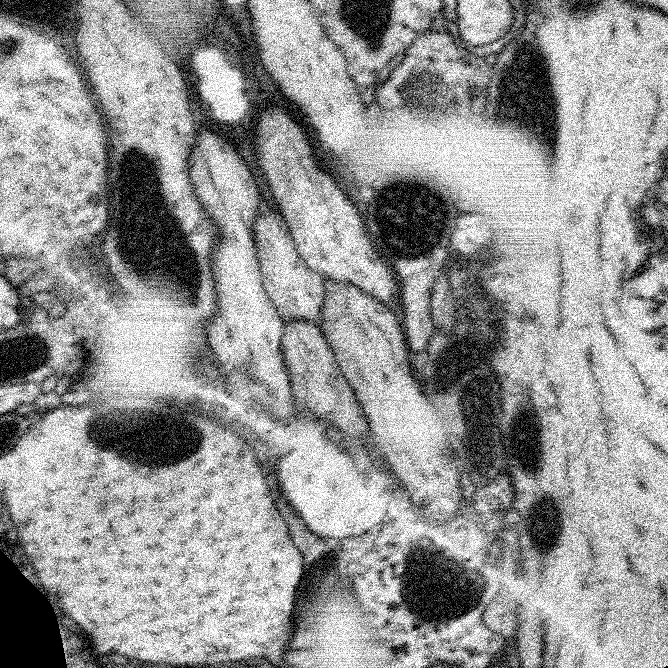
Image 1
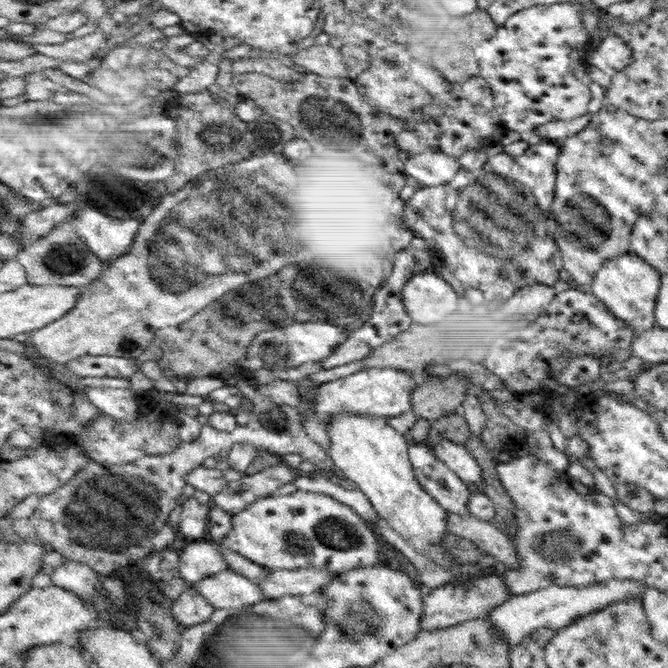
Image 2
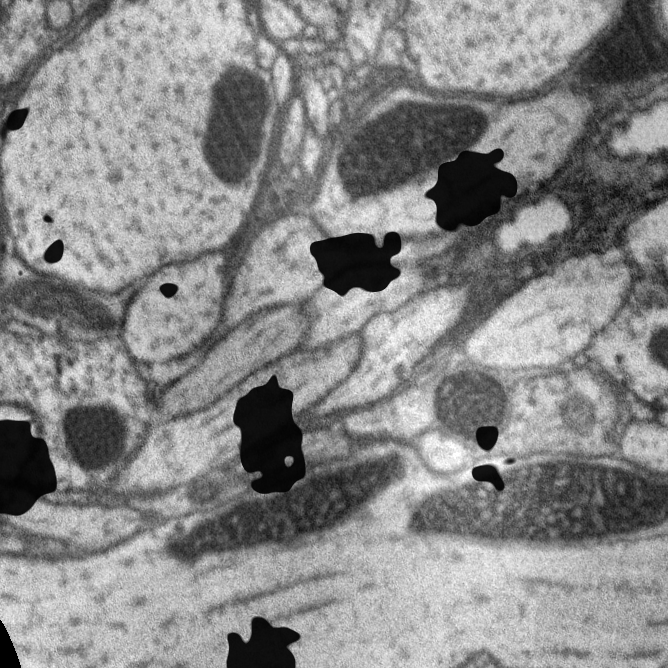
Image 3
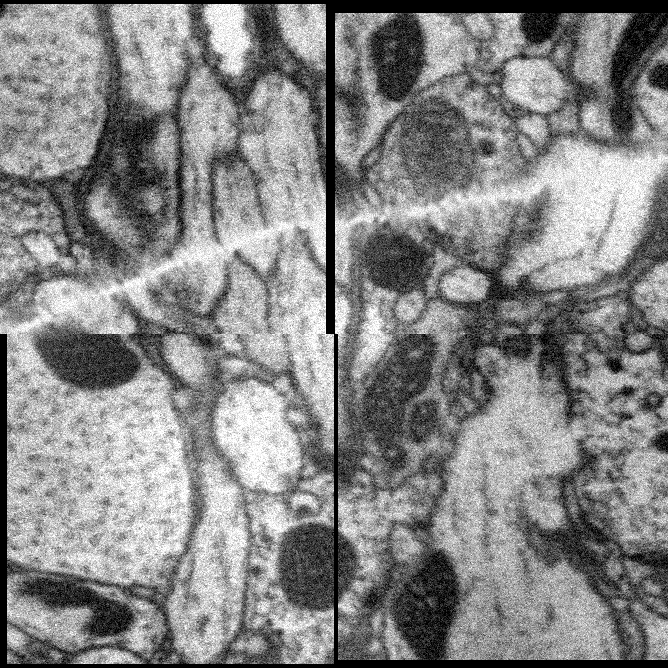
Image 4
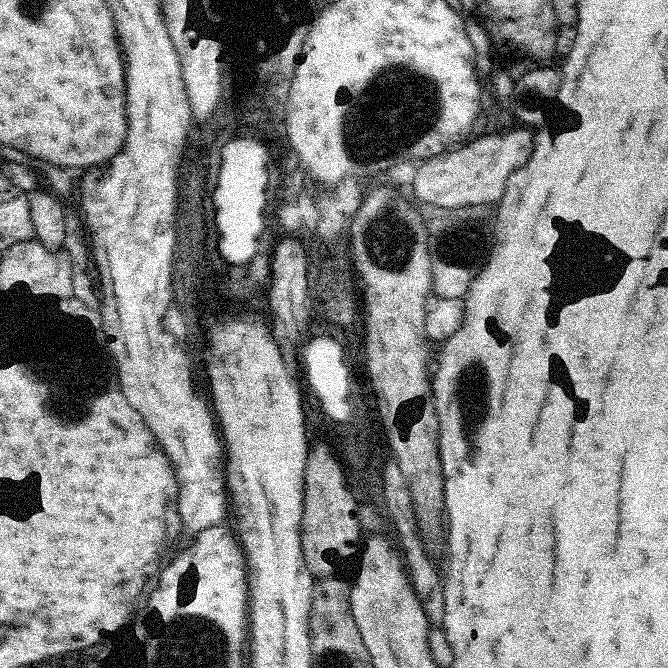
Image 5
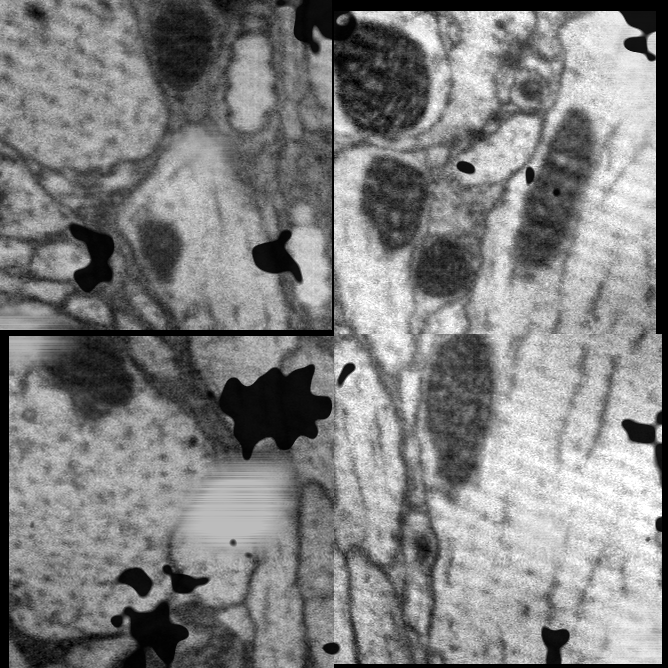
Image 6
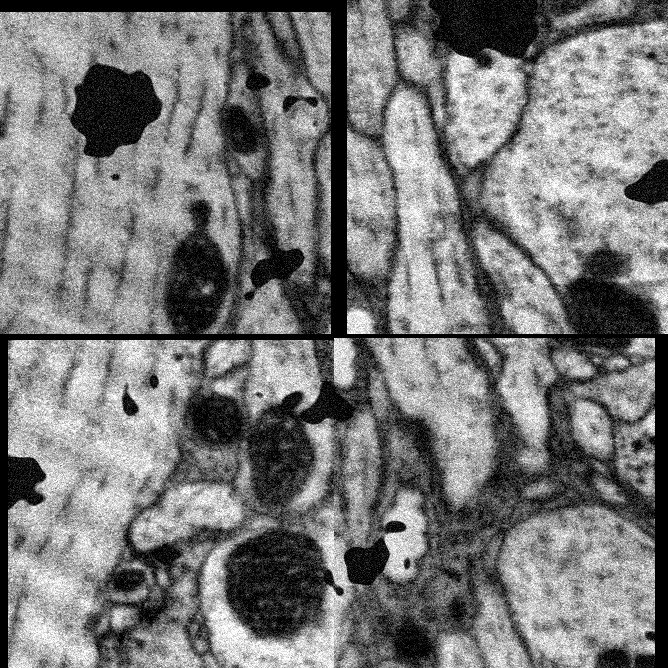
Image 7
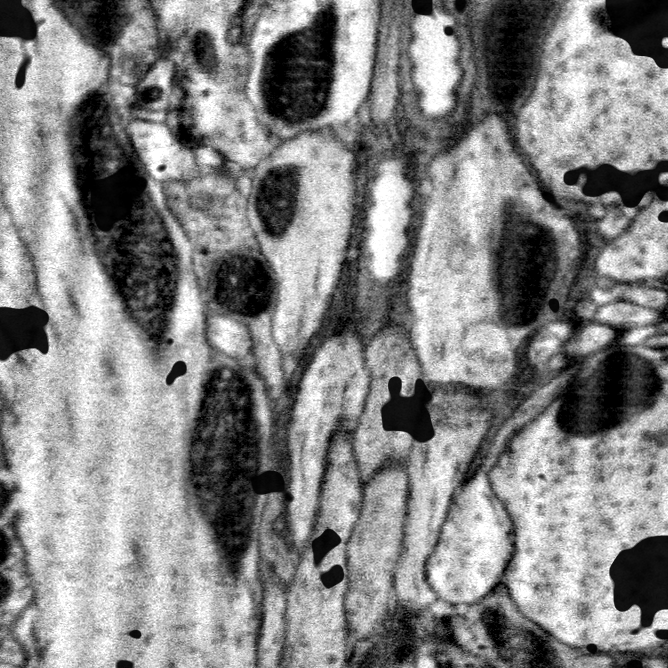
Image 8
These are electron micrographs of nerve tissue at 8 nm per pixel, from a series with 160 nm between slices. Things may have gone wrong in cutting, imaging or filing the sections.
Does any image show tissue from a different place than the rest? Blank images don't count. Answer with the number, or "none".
2

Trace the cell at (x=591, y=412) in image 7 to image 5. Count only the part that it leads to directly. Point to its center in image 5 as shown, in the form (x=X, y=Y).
(x=49, y=220)

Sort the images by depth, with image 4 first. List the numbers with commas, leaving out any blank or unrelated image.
4, 1, 3, 8, 6, 7, 5

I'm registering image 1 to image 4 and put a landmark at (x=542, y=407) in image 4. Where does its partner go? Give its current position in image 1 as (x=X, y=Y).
(x=595, y=342)

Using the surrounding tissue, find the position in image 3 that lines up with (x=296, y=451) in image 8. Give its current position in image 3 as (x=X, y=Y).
(x=307, y=429)

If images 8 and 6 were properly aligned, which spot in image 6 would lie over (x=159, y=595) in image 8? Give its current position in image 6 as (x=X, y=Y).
(x=524, y=567)

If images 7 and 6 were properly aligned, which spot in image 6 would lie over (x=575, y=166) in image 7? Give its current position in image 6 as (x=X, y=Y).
(x=117, y=507)

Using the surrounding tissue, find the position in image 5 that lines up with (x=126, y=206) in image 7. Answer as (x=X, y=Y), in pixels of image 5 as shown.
(x=540, y=470)

